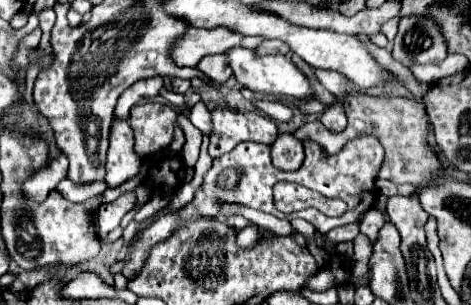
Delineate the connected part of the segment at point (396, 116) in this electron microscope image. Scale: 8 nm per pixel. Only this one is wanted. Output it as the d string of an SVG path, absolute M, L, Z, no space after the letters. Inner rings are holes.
M317 69L315 77L321 81L321 85L325 89L329 89L333 95L339 97L339 103L347 111L349 125L345 131L333 133L333 131L325 129L323 125L319 125L319 121L311 121L295 131L297 139L317 141L321 147L325 147L325 151L329 155L335 155L339 149L343 149L343 145L347 141L361 137L361 135L373 135L385 147L385 163L379 171L379 179L389 179L395 185L403 185L403 183L427 183L437 177L435 171L439 169L439 159L427 147L427 143L429 143L427 141L427 113L425 113L425 107L421 101L409 101L409 99L401 99L401 97L395 97L395 99L369 97L363 91L349 87L347 79L335 71Z

